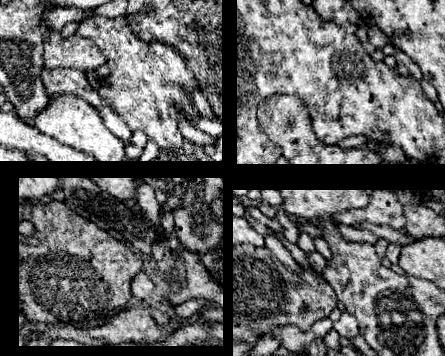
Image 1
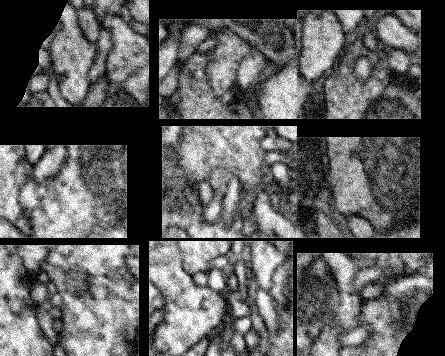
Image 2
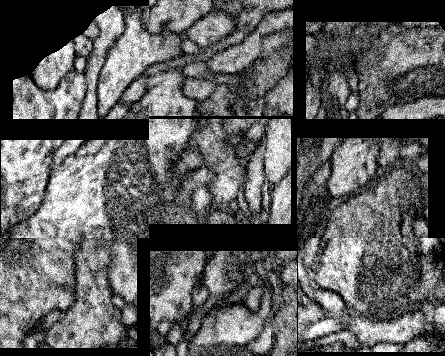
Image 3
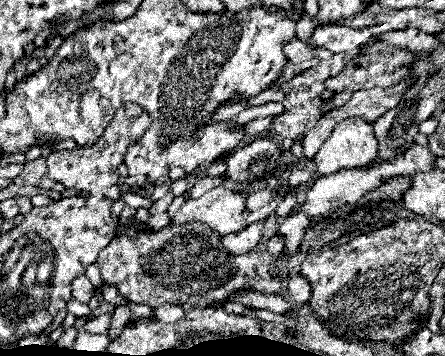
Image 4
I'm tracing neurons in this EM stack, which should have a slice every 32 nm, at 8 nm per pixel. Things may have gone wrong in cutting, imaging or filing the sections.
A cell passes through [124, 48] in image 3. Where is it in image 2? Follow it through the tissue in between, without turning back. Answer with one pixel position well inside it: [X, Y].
[73, 55]

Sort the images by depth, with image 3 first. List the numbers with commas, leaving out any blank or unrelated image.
3, 4, 1, 2

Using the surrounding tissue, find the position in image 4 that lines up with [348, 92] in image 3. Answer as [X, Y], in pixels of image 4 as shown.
[429, 113]

